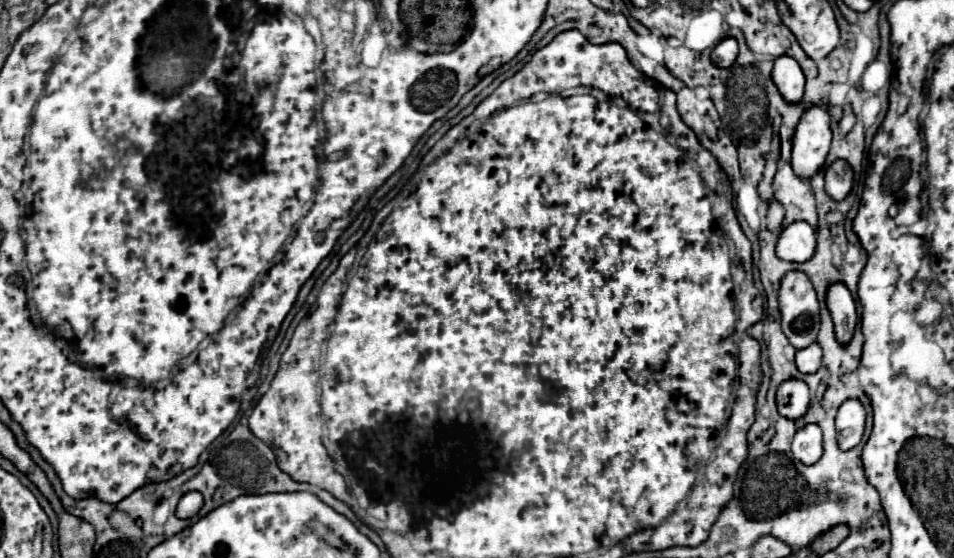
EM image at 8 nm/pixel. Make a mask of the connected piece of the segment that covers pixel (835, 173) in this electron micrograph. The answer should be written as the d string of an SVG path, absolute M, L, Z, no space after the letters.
M836 160L828 170L826 170L826 192L832 196L832 200L840 202L848 196L854 184L854 170L846 160Z

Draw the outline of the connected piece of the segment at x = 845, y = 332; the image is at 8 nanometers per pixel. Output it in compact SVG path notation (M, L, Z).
M842 282L830 286L828 296L828 310L832 314L834 326L836 326L836 340L838 344L846 346L850 344L854 330L856 330L856 322L858 322L858 314L856 314L856 304L852 294L846 290L846 286Z

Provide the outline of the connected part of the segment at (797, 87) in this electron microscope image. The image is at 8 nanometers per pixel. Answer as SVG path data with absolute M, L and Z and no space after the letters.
M780 56L774 62L774 72L772 72L772 80L778 88L778 92L782 94L782 98L788 104L798 104L802 102L804 96L804 74L798 66L798 62L790 56Z

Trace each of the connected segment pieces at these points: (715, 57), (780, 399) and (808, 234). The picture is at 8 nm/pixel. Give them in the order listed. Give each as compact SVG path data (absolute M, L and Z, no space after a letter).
M734 38L722 40L714 50L712 50L712 62L718 68L730 68L736 62L738 56L738 42Z
M790 380L790 382L782 382L782 386L776 392L776 404L778 404L778 412L788 418L788 420L798 420L806 414L808 410L808 386L800 380Z
M794 222L782 230L776 254L786 262L806 262L814 256L816 232L808 222Z

